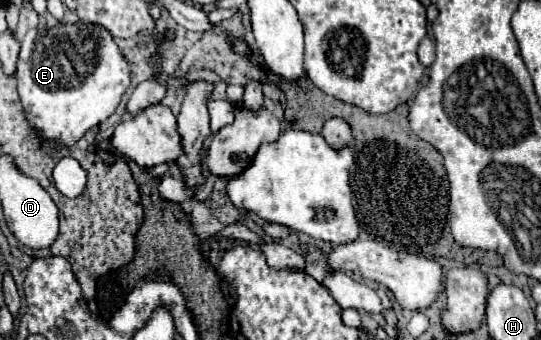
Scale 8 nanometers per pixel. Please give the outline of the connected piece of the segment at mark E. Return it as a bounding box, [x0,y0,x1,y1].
[17,22,131,146]

